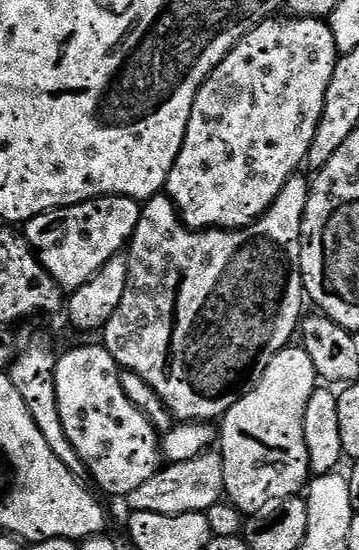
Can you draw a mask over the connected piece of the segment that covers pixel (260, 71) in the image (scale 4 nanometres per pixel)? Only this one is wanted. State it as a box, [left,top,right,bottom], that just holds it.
[165,16,339,230]

